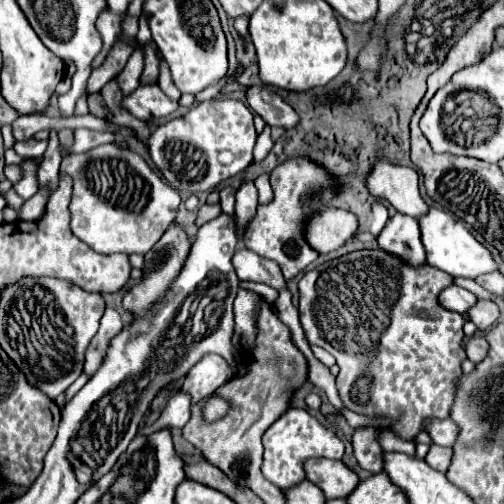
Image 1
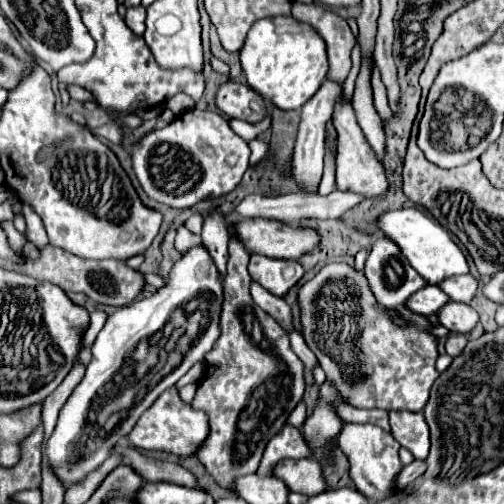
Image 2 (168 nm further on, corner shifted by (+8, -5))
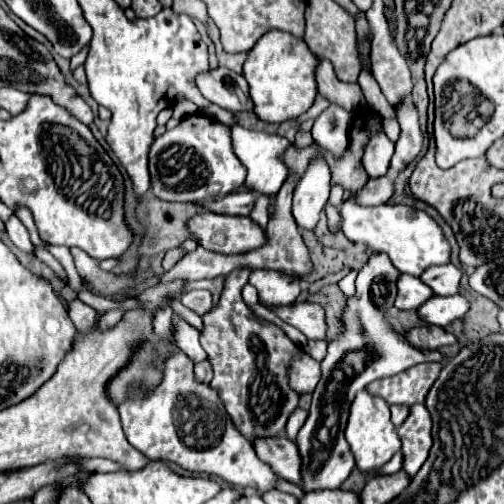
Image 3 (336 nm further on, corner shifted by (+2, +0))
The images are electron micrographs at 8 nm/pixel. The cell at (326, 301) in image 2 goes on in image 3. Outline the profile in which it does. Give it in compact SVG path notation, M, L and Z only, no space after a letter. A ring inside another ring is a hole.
M422 362L414 368L408 368L406 372L400 372L398 376L374 380L374 384L368 384L366 390L370 394L376 394L384 398L388 404L416 404L424 402L426 392L438 378L438 372L442 370L440 362Z

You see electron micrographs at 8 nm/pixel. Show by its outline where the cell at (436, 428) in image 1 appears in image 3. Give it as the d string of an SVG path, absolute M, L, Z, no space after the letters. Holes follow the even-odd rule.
M412 404L408 420L398 428L398 436L402 440L402 454L404 454L402 468L410 476L414 476L428 458L428 452L432 448L430 430L432 430L432 420L426 406Z

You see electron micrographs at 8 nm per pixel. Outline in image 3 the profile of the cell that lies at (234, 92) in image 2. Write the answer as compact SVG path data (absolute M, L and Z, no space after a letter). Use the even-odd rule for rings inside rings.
M228 68L208 70L196 78L200 92L216 106L226 108L230 112L254 110L254 102L248 94L248 84L242 74L234 74Z

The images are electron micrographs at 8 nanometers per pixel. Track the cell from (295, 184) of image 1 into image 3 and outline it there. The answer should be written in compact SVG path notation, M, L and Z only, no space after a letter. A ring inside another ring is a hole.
M258 268L258 272L250 274L250 284L258 288L260 300L268 304L292 304L300 294L298 276L286 276L286 272L270 272Z

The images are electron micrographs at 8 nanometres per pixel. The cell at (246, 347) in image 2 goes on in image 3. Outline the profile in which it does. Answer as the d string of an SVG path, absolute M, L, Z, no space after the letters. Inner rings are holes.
M238 268L238 272L230 272L230 276L226 276L218 304L202 316L204 328L200 332L200 344L214 368L210 388L218 390L218 396L238 432L254 444L258 438L284 434L288 416L300 400L298 392L290 388L288 370L292 360L302 354L302 348L274 322L258 318L242 300L242 288L248 282L248 276L250 268ZM258 356L264 360L258 360Z

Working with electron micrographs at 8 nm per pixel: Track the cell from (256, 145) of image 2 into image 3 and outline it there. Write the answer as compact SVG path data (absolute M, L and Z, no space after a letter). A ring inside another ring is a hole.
M232 126L232 144L234 152L240 158L240 162L246 166L248 176L246 176L246 186L250 190L256 190L260 194L274 194L280 190L282 182L288 176L286 162L282 162L282 156L286 154L286 148L292 146L292 142L284 136L278 134L268 134L268 132L254 132L246 130L242 126Z

